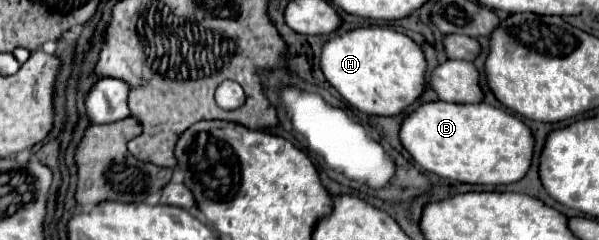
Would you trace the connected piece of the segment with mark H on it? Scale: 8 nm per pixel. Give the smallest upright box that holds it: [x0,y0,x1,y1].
[320,27,428,115]

